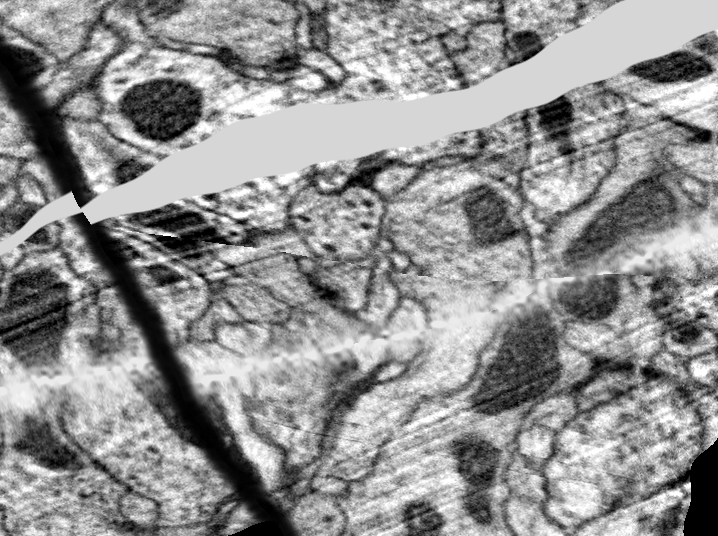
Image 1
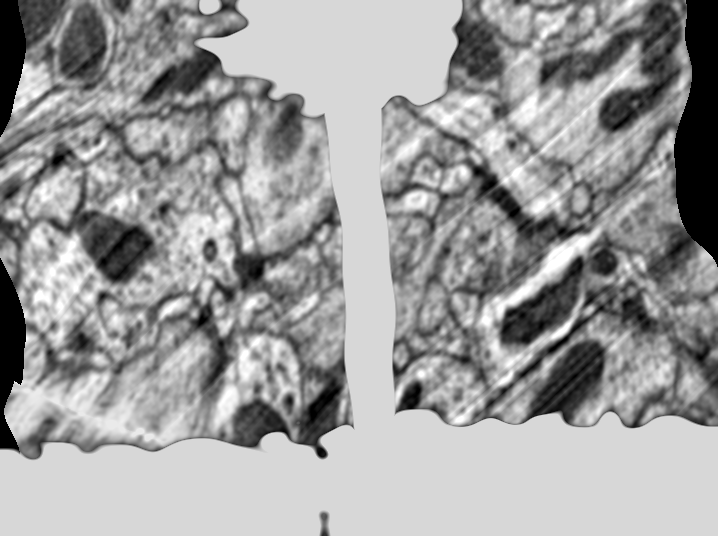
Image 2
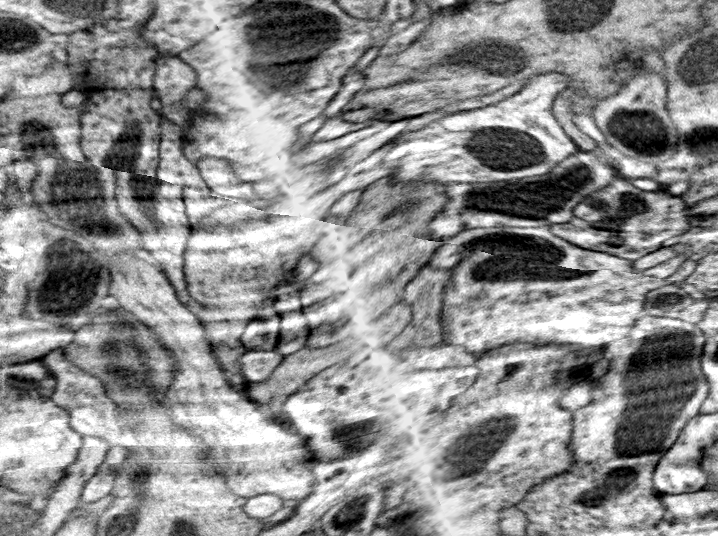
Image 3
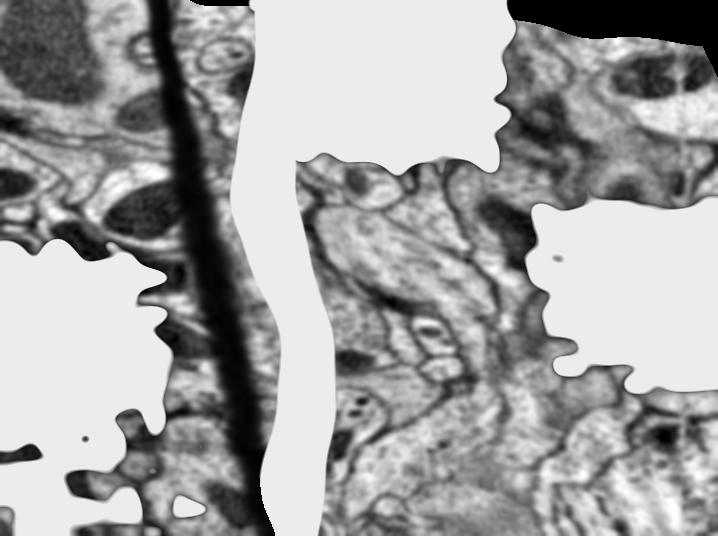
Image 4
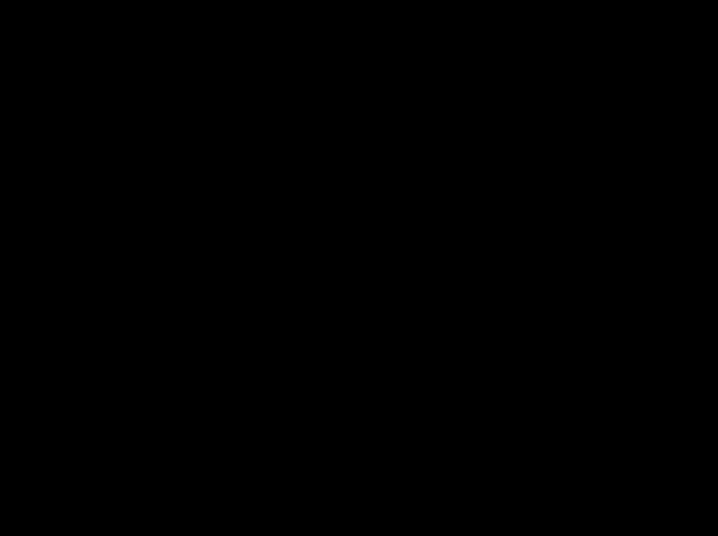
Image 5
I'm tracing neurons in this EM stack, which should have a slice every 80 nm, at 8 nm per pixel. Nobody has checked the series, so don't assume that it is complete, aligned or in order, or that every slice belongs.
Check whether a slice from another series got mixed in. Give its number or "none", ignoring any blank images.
none

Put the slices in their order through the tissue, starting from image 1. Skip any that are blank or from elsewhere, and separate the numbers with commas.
1, 2, 3, 4

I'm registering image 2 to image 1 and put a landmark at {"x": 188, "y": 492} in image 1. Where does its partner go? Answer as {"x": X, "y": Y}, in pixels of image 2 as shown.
{"x": 641, "y": 366}

